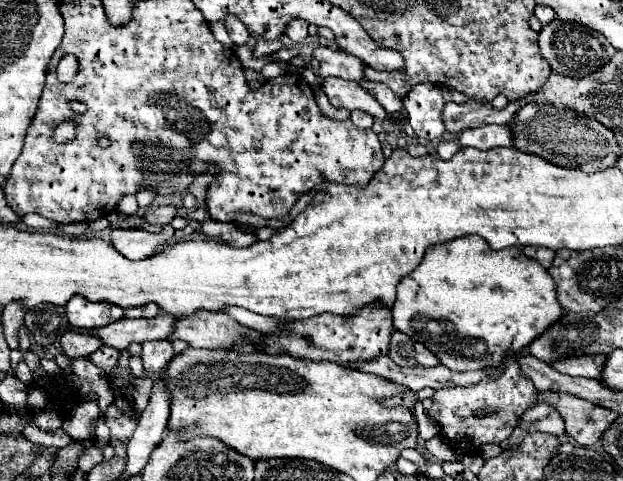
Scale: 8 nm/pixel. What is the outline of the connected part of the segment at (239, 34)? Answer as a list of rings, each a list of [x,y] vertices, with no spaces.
[[[228,16],[224,24],[226,24],[226,30],[228,30],[228,34],[230,34],[230,38],[232,38],[232,42],[234,42],[236,46],[242,46],[242,44],[248,42],[250,34],[248,34],[248,30],[244,28],[244,24],[242,24],[240,20],[236,20],[236,16]]]

